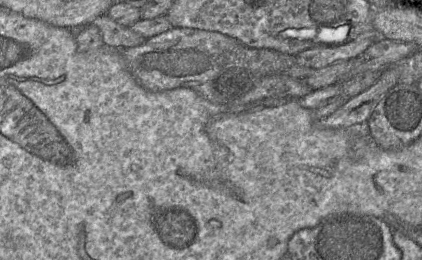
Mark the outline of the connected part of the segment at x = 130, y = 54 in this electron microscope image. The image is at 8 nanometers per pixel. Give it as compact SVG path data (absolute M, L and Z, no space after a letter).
M173 27L166 32L146 39L139 46L119 50L121 50L129 72L140 86L151 92L162 92L179 87L199 87L199 85L217 78L226 62L228 53L237 44L238 40L216 31Z

